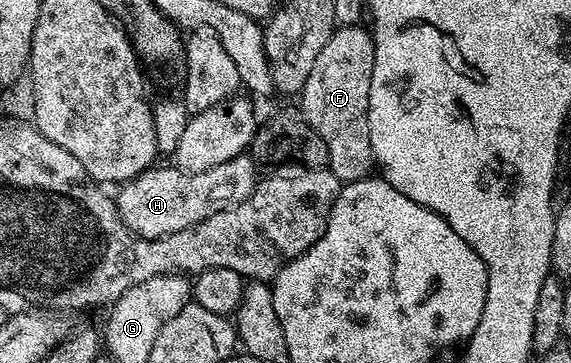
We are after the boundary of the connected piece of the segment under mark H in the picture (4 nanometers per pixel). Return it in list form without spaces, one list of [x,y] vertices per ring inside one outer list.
[[[248,153],[230,161],[222,161],[222,165],[214,165],[214,169],[193,175],[175,165],[160,166],[153,165],[128,180],[117,190],[120,192],[115,192],[114,195],[122,221],[144,239],[161,239],[182,229],[196,227],[206,221],[206,217],[222,213],[222,209],[230,209],[246,201],[258,182],[258,164]]]

